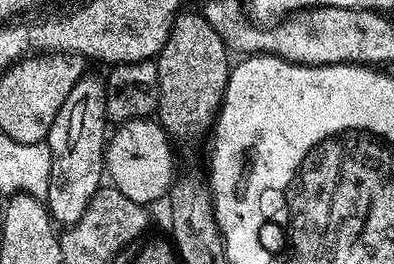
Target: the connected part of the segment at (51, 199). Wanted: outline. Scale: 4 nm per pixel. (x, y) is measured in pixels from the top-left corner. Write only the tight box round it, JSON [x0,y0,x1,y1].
[44,76,107,224]

